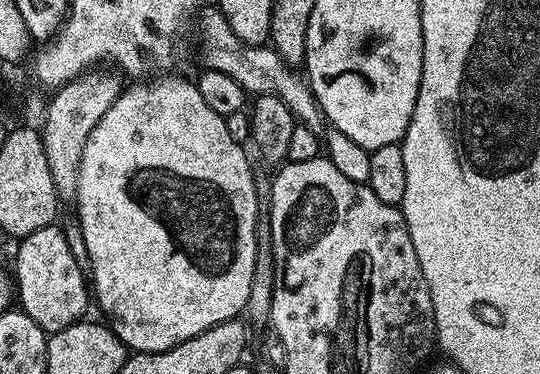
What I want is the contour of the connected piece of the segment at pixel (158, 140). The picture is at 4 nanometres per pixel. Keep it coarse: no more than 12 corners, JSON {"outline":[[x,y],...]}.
{"outline":[[196,81],[122,89],[75,218],[133,352],[248,307],[257,182]]}

